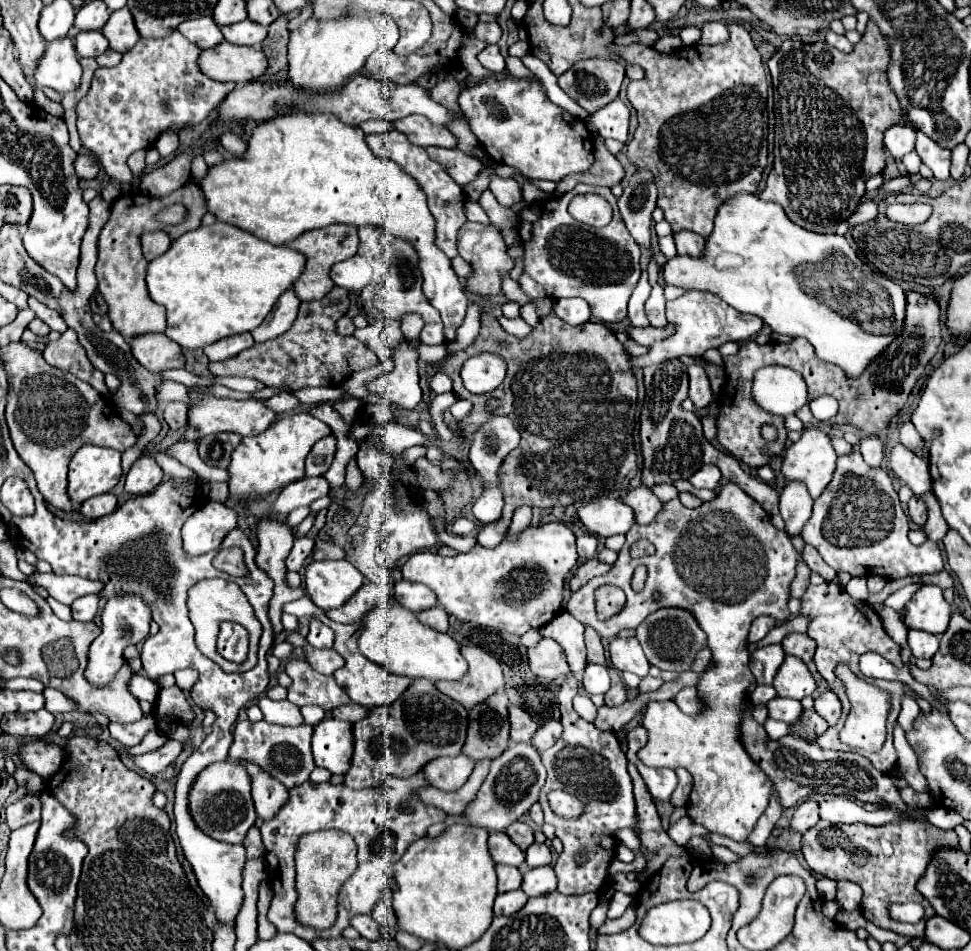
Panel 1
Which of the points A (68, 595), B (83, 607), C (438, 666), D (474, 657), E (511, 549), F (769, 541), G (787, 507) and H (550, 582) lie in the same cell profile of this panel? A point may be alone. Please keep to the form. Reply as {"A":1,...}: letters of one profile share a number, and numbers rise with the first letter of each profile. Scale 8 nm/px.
{"A":1,"B":2,"C":3,"D":4,"E":5,"F":6,"G":7,"H":5}

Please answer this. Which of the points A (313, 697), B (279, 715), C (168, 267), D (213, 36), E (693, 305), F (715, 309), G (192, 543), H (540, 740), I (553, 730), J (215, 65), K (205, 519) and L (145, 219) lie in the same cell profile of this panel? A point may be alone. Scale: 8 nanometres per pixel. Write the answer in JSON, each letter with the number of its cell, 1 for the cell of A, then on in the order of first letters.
{"A":1,"B":2,"C":3,"D":4,"E":5,"F":5,"G":6,"H":7,"I":7,"J":8,"K":6,"L":9}

